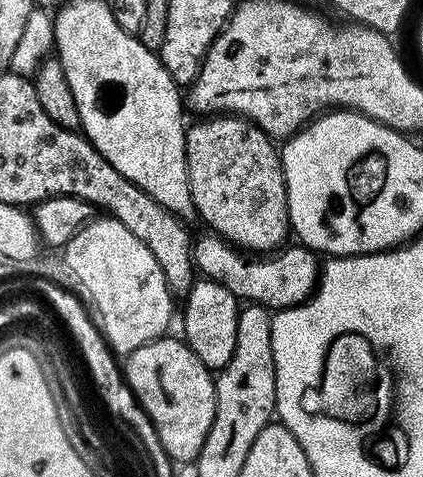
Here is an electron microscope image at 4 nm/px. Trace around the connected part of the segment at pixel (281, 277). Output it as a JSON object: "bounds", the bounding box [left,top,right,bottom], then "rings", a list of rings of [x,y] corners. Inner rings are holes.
{"bounds":[192,235,321,312],"rings":[[[196,235],[192,245],[192,261],[203,278],[221,283],[238,301],[259,303],[273,312],[285,311],[299,303],[307,303],[320,282],[321,260],[317,252],[303,245],[285,246],[267,257],[253,257],[231,244],[221,235]]]}

